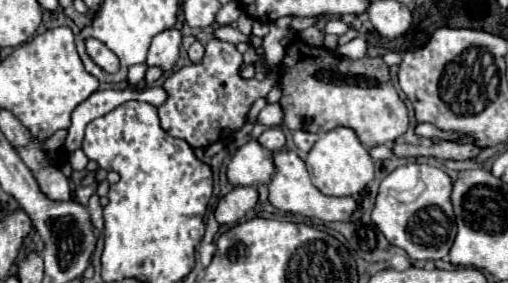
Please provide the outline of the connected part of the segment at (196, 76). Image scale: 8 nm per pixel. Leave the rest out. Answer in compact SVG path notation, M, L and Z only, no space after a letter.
M218 39L208 41L202 61L174 71L162 83L162 89L168 95L168 99L158 107L162 129L168 131L172 137L188 141L190 147L202 149L210 147L216 141L228 139L234 131L244 127L252 103L268 95L268 91L276 83L276 75L268 73L264 81L244 79L240 77L240 67L242 55L236 51L234 45Z

